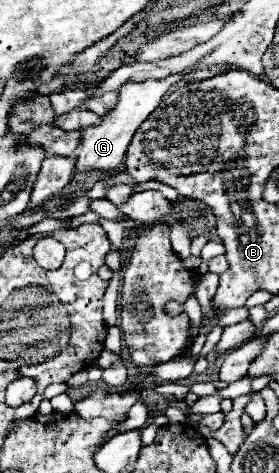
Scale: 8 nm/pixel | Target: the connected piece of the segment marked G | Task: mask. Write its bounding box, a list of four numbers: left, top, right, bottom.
[77,70,191,172]

